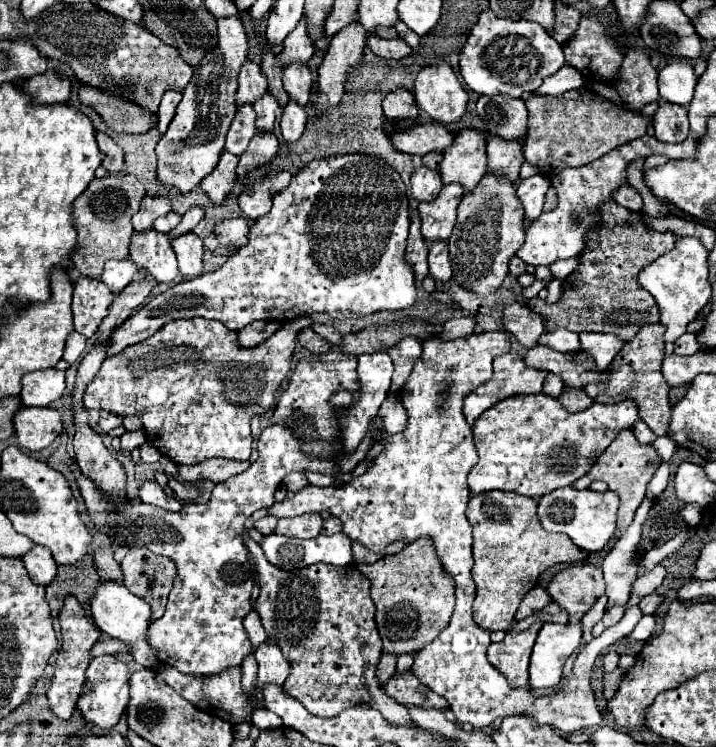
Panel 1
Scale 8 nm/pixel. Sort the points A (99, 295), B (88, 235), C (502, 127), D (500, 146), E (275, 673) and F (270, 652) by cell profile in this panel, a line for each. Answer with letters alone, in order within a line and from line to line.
A
B
C
D
E F

